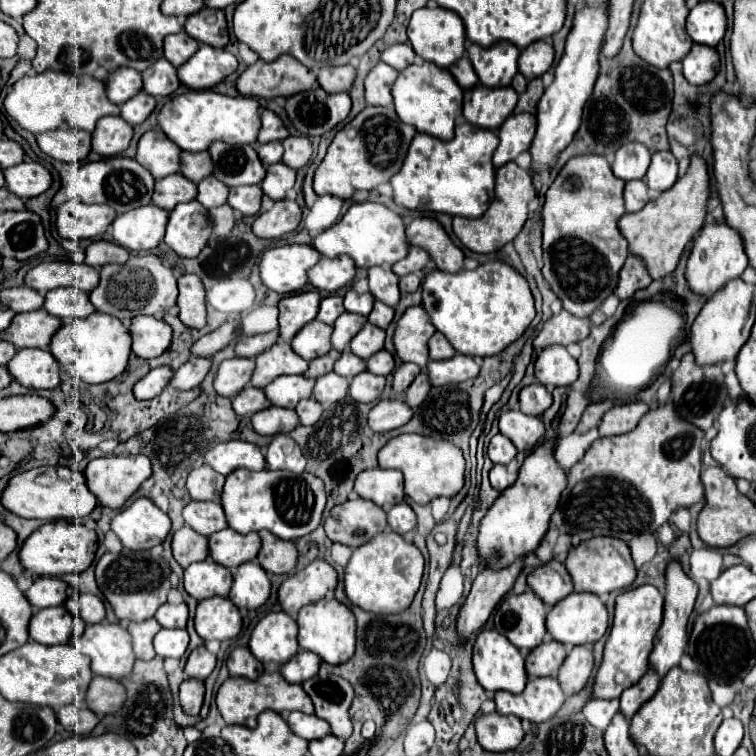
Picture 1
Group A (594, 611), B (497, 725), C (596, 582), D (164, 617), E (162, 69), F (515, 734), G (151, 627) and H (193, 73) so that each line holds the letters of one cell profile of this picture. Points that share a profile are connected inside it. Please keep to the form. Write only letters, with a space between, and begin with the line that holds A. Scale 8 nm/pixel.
A
B F
C
D
E
G
H

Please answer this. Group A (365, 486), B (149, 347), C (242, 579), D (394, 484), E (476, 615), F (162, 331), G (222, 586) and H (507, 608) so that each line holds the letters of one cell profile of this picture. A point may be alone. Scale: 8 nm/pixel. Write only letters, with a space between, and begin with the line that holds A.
A D
B F
C
E
G
H

